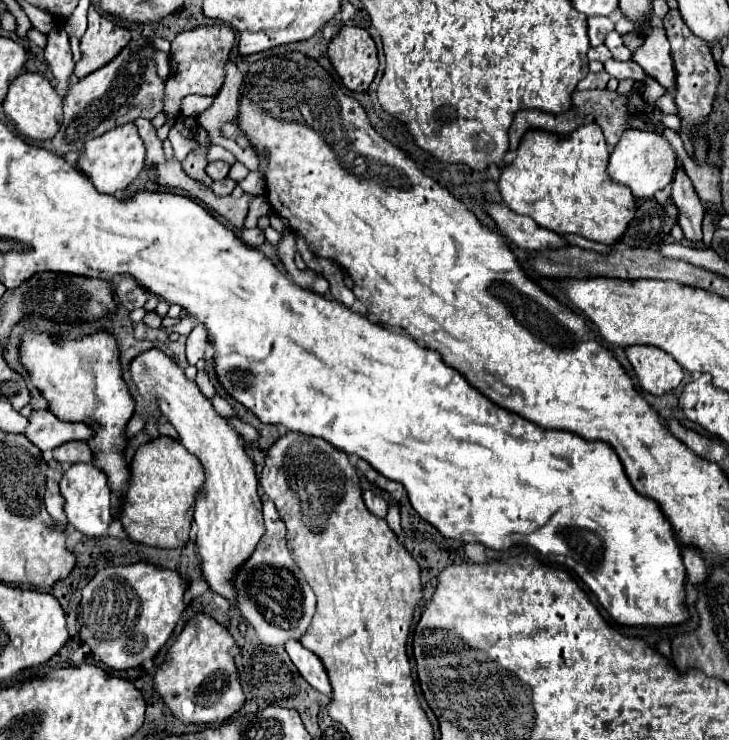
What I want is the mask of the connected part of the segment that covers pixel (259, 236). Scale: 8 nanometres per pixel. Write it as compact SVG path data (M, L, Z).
M246 228L246 230L242 232L242 240L244 240L248 246L258 248L266 238L264 238L264 232L262 232L260 228Z

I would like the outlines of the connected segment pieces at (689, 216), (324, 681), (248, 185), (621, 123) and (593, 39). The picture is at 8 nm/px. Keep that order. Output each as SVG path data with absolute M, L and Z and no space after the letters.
M682 168L676 170L676 178L670 184L670 196L674 204L680 210L678 224L684 230L686 240L690 242L700 242L702 240L702 218L704 218L704 206L694 192L694 186L686 172Z
M286 640L286 652L290 656L290 660L294 662L294 666L298 668L298 672L304 676L304 680L316 688L318 692L330 696L332 688L330 688L330 680L328 674L320 662L320 658L310 652L308 648L304 648L298 640Z
M260 170L256 172L250 172L246 176L246 180L238 182L238 186L246 192L246 194L252 194L252 196L258 196L258 194L264 194L264 188L266 188L266 180L264 176L260 174Z
M586 90L586 92L574 92L574 100L572 100L572 110L568 112L562 112L562 114L548 114L548 112L540 112L540 110L522 110L516 114L510 130L508 130L508 136L510 136L510 152L516 152L522 136L530 130L544 130L544 132L550 132L550 134L570 134L574 132L576 128L584 126L584 124L598 124L604 132L604 138L606 138L606 144L610 148L614 148L622 136L622 132L626 132L630 128L628 124L628 116L630 114L644 114L646 110L646 102L644 98L640 96L640 92L626 92L626 94L618 94L616 90L610 92L610 90Z
M590 16L588 18L588 36L590 36L590 46L598 46L604 42L606 34L614 30L614 22L606 16Z

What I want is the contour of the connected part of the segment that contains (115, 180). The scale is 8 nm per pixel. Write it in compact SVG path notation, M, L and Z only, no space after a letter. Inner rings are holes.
M134 122L118 126L98 138L92 138L86 142L80 158L78 168L92 180L98 192L102 194L114 194L118 190L124 190L130 186L130 182L142 172L144 168L144 154L146 148L142 144L142 138L138 136L138 128Z

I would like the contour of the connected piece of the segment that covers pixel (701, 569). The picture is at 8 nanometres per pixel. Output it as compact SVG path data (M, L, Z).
M682 548L682 558L684 558L684 566L686 566L686 572L688 572L688 582L698 586L702 584L702 580L706 580L708 576L708 566L702 562L700 554L694 552L692 548Z

